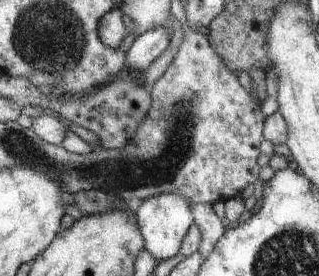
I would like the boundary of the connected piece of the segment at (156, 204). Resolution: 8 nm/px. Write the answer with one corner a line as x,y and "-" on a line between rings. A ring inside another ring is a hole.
173,192
173,194
159,194
153,198
147,198
141,202
141,206
133,212
137,218
137,226
143,234
143,238
147,240
147,250
153,254
153,258
157,260
165,260
175,256
181,250
181,242
183,236
187,232
187,228
193,224
193,214
191,214
191,202

